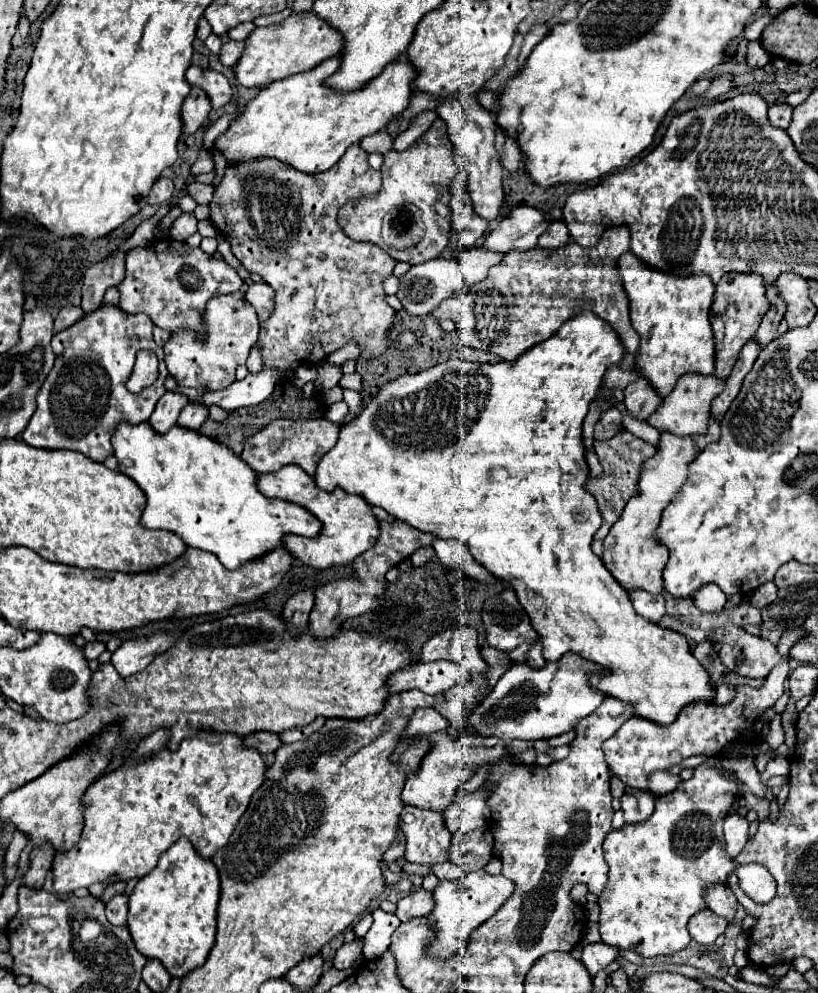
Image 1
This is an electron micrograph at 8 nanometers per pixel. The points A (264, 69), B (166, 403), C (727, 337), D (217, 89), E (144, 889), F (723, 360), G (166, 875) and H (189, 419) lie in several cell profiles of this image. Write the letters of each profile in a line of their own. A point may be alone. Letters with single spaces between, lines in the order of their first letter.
A
B
C F
D
E G
H

